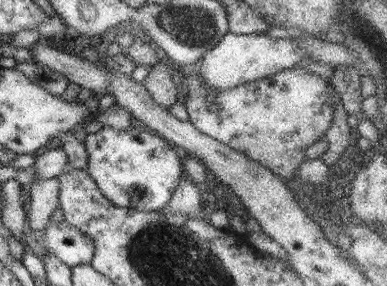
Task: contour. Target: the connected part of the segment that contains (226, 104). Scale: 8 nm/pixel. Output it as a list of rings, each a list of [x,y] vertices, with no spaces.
[[[305,67],[285,69],[226,91],[209,89],[199,79],[197,68],[188,68],[187,72],[190,93],[184,105],[188,121],[204,135],[243,153],[285,180],[294,177],[298,165],[306,161],[302,149],[324,136],[332,123],[334,100],[328,96],[328,81]]]

